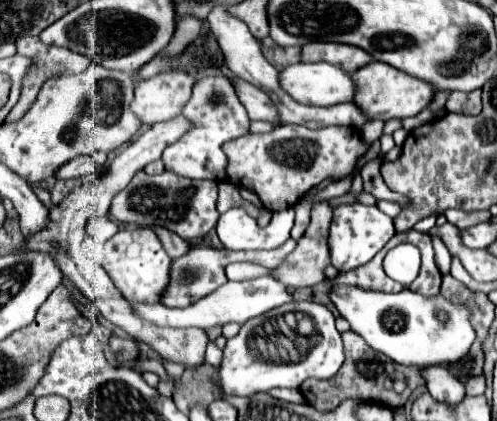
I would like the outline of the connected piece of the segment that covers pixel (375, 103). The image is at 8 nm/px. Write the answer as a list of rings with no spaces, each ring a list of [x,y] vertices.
[[[373,62],[373,64],[367,64],[367,68],[359,68],[353,74],[353,80],[357,82],[357,88],[359,88],[359,92],[355,94],[355,104],[359,104],[371,120],[383,120],[383,122],[391,118],[417,116],[433,102],[435,94],[439,92],[433,84],[427,84],[425,80],[399,72],[397,68],[385,62]]]

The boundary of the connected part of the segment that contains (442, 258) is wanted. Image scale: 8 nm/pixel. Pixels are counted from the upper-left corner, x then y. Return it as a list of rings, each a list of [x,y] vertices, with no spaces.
[[[431,236],[433,238],[433,248],[435,248],[435,260],[437,260],[437,266],[441,268],[443,274],[449,272],[449,264],[451,264],[451,254],[449,250],[445,248],[443,240],[439,240],[439,236]]]

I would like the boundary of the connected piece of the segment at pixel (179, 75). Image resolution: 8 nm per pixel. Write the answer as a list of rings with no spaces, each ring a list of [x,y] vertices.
[[[173,68],[171,72],[161,72],[159,76],[141,80],[135,86],[131,110],[147,126],[175,118],[189,100],[193,84],[195,76],[183,72],[183,68]]]

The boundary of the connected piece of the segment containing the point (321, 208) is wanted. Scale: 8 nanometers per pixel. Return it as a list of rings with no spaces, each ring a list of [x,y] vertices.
[[[321,200],[321,202],[313,204],[313,208],[311,208],[311,222],[309,222],[305,234],[301,236],[301,240],[297,242],[299,246],[295,248],[295,252],[289,254],[289,258],[273,274],[287,288],[315,286],[315,284],[319,284],[319,282],[323,282],[327,278],[325,276],[325,268],[331,266],[331,254],[329,254],[329,244],[327,244],[327,232],[329,232],[329,224],[331,224],[331,212],[333,212],[333,208],[329,206],[329,200]]]

